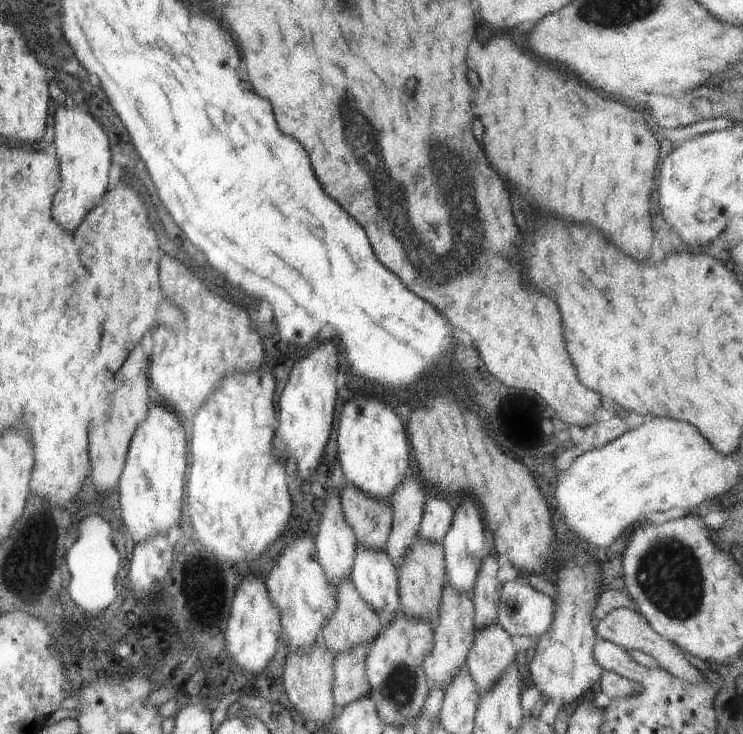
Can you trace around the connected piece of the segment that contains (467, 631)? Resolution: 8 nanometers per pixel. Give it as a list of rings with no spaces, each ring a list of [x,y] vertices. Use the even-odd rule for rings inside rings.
[[[449,583],[444,584],[440,608],[438,608],[438,620],[433,627],[434,646],[428,652],[428,656],[424,656],[422,664],[425,677],[430,686],[446,688],[454,680],[456,674],[460,672],[460,668],[465,666],[466,656],[468,656],[468,652],[472,648],[472,642],[474,642],[474,614],[471,592],[456,592]]]

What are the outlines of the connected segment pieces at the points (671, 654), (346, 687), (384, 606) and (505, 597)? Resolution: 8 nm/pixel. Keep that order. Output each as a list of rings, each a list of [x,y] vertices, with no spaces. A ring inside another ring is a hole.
[[[627,607],[612,609],[604,618],[599,620],[595,625],[595,636],[598,640],[613,642],[626,650],[642,650],[642,652],[650,654],[662,666],[662,669],[680,680],[690,682],[690,684],[705,680],[702,676],[702,671],[694,668],[684,658],[684,654],[680,652],[677,645],[656,634],[644,617]]]
[[[358,644],[348,652],[335,654],[332,686],[335,706],[344,708],[350,702],[370,694],[370,684],[366,676],[367,654],[366,644]]]
[[[357,546],[349,578],[356,592],[360,594],[360,598],[376,610],[381,628],[386,628],[394,620],[394,616],[400,612],[401,601],[397,569],[392,564],[392,558],[386,554],[386,550],[372,550],[372,548]]]
[[[524,574],[503,584],[497,622],[511,637],[542,636],[552,618],[554,602],[527,583]]]

